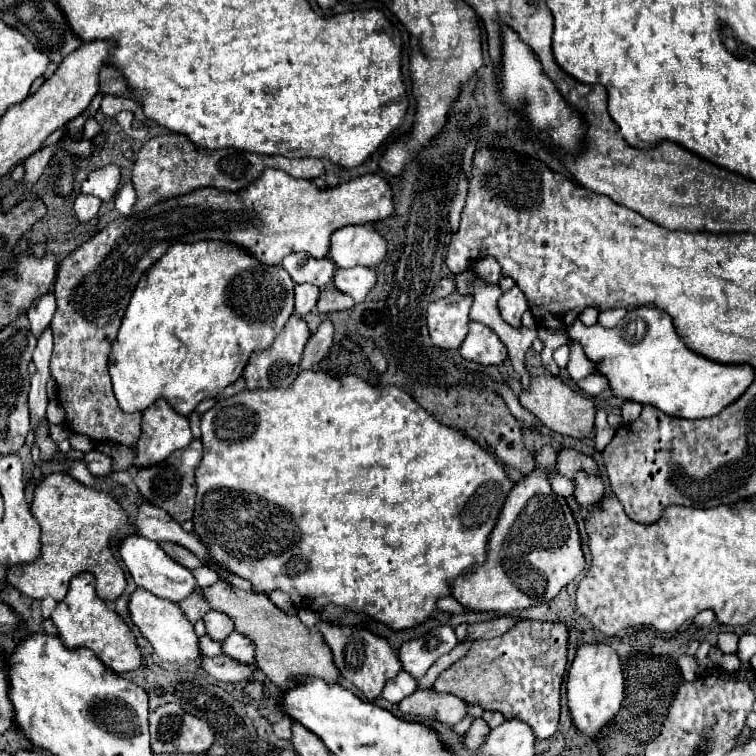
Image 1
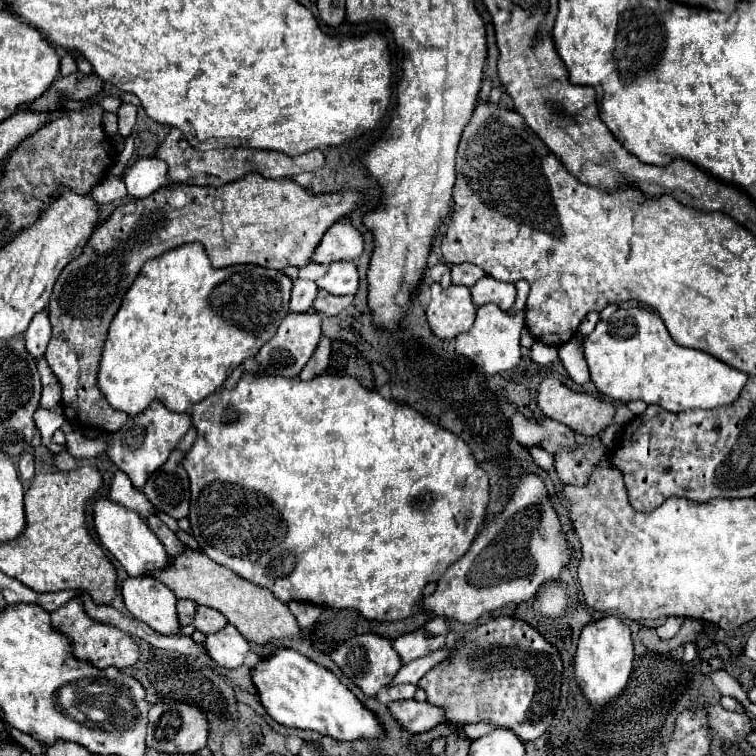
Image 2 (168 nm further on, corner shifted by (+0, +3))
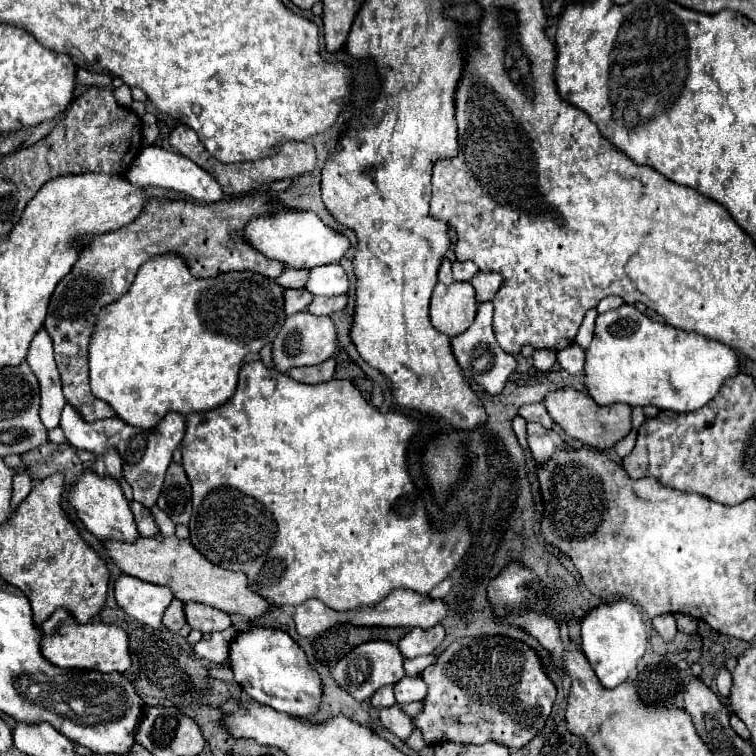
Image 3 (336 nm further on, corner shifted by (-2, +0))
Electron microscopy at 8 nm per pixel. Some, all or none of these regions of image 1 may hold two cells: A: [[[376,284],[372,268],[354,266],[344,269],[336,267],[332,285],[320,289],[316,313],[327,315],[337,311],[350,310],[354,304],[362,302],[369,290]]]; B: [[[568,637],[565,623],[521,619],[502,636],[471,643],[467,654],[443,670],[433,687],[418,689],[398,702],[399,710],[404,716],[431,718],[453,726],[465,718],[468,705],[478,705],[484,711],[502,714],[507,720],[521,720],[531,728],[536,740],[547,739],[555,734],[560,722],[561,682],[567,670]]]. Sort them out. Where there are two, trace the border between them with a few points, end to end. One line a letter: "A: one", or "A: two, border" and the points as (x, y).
A: two, border (331, 286), (346, 293), (355, 303)
B: two, border (431, 688), (436, 691), (452, 693), (462, 699), (467, 705)

